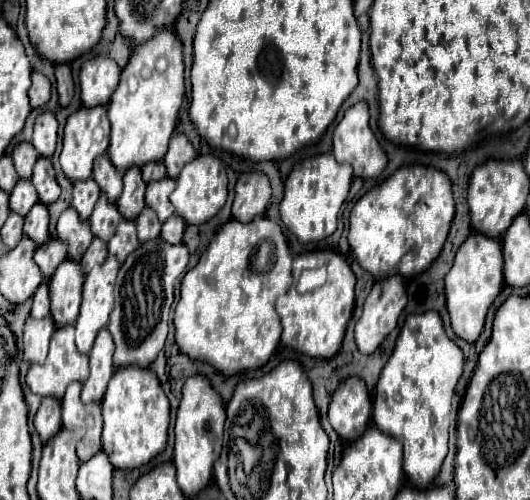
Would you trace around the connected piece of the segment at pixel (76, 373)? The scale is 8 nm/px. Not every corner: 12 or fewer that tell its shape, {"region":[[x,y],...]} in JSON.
{"region":[[73,326],[53,332],[43,364],[27,372],[41,398],[89,376],[87,354],[77,352]]}

